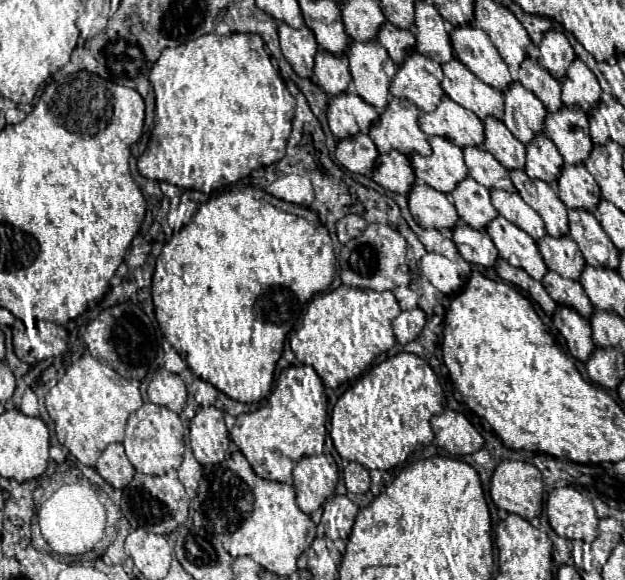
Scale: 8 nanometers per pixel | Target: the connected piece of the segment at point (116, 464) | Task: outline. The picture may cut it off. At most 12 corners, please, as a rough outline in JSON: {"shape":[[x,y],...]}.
{"shape":[[121,443],[105,447],[97,471],[115,489],[135,477]]}

